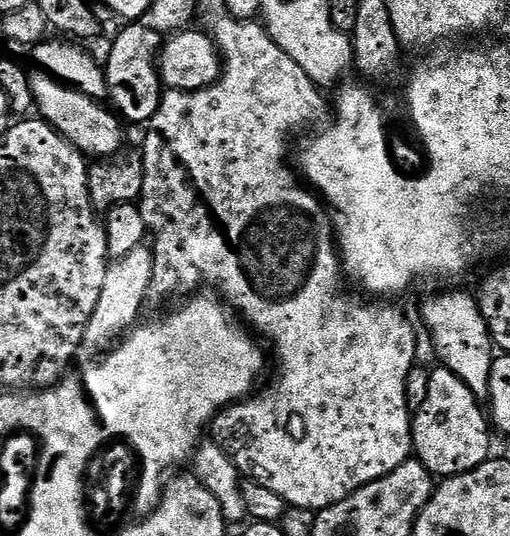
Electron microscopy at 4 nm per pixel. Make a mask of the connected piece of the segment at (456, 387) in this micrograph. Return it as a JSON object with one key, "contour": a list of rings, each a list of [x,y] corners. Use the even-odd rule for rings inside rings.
{"contour":[[[444,368],[434,369],[429,375],[427,384],[427,400],[412,415],[413,419],[413,454],[416,461],[422,462],[431,473],[438,479],[454,478],[457,474],[466,474],[472,470],[477,470],[485,462],[490,461],[489,454],[489,434],[491,435],[491,422],[483,409],[482,403],[455,376],[455,372]]]}

